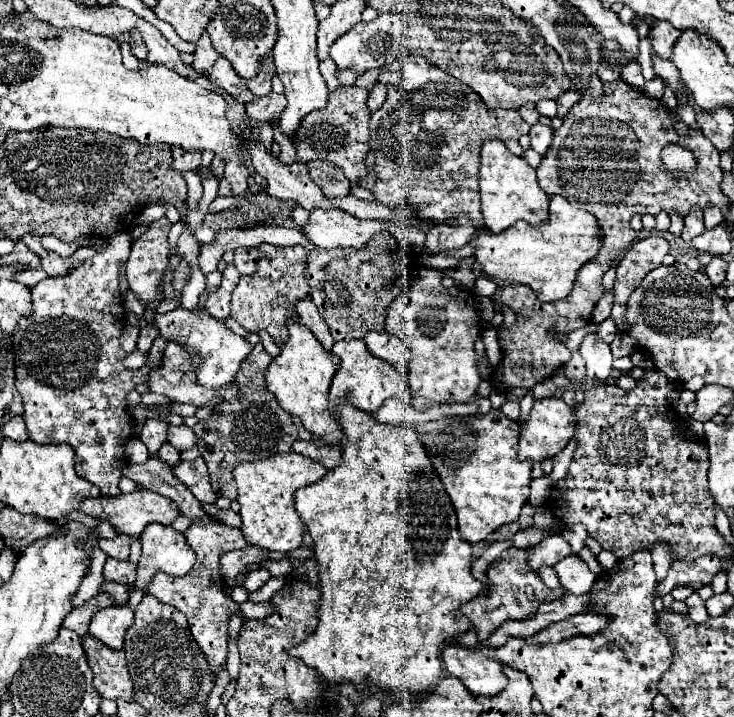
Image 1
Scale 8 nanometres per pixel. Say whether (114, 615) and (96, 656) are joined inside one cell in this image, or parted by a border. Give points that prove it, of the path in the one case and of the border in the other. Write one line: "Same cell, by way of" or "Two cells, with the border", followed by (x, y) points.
Two cells, with the border (88, 633), (89, 636), (94, 636), (111, 650), (123, 649)

